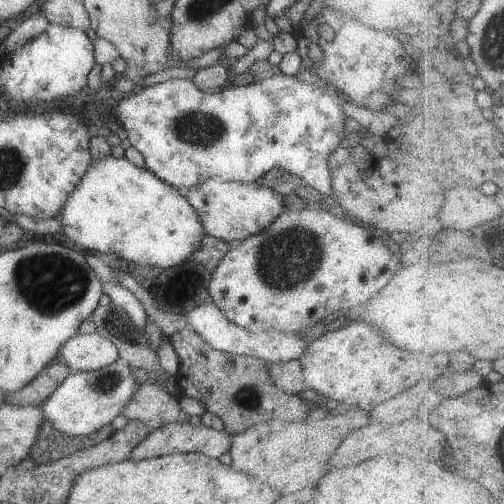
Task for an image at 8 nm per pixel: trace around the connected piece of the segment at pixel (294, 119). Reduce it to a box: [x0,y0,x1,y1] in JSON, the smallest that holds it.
[112,72,343,196]

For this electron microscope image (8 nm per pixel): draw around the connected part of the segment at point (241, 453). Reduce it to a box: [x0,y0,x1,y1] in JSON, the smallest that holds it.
[228,407,367,495]

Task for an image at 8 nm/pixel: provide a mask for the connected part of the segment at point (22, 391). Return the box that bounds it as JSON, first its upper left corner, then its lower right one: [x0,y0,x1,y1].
[4,359,72,407]

